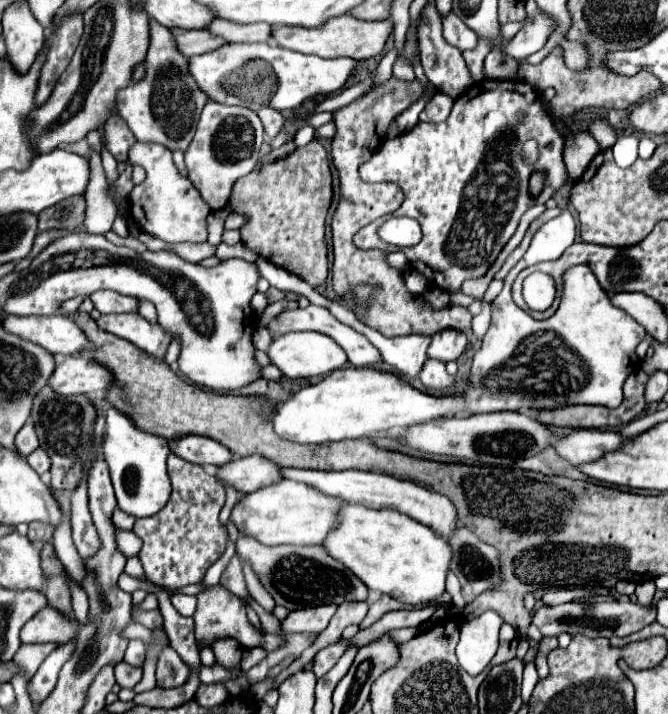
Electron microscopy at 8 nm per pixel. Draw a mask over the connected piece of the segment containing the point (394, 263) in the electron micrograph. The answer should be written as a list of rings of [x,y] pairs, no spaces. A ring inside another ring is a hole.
[[[401,251],[388,253],[386,261],[390,266],[400,271],[403,271],[409,263],[405,254]]]

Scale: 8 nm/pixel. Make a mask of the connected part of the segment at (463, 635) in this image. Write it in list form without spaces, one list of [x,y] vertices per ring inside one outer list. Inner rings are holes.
[[[492,610],[462,622],[456,656],[468,674],[480,674],[490,664],[498,650],[498,630],[502,624],[504,620]]]

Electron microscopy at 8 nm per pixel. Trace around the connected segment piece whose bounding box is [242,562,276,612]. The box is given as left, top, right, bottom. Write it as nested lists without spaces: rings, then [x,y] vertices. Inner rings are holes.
[[[242,562],[242,570],[244,570],[244,578],[246,578],[248,592],[252,594],[252,598],[254,598],[264,610],[270,612],[276,604],[274,604],[272,596],[264,590],[264,586],[260,584],[260,580],[256,578],[256,574],[254,574],[254,570],[252,570],[252,566],[250,566],[250,562]]]

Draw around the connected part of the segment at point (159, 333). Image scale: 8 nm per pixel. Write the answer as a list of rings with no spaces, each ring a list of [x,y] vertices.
[[[134,312],[102,314],[96,320],[96,324],[104,332],[116,334],[116,336],[132,342],[134,346],[152,354],[158,360],[164,358],[164,354],[168,350],[168,344],[172,342],[172,336],[168,336],[168,332],[160,324],[152,326],[146,318],[142,318],[140,314],[134,314]]]

